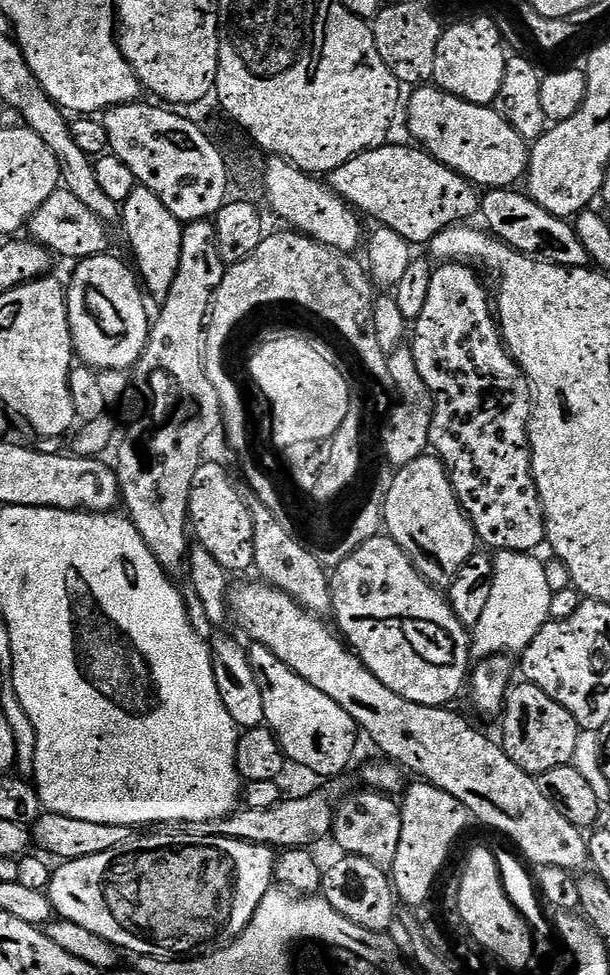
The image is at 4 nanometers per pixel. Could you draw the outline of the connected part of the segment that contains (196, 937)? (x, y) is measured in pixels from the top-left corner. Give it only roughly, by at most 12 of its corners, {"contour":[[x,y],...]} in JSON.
{"contour":[[144,836],[65,860],[52,911],[118,950],[233,944],[277,853]]}

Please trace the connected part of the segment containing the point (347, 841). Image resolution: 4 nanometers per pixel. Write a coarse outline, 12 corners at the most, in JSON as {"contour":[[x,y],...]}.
{"contour":[[362,790],[337,807],[332,837],[347,855],[391,869],[400,804]]}

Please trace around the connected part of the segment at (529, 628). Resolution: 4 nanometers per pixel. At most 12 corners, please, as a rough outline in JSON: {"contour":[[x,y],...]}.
{"contour":[[494,556],[477,661],[523,653],[551,617],[545,561]]}

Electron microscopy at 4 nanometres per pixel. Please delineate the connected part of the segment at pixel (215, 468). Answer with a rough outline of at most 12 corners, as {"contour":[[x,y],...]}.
{"contour":[[222,465],[190,486],[190,532],[230,574],[254,565],[248,501]]}

